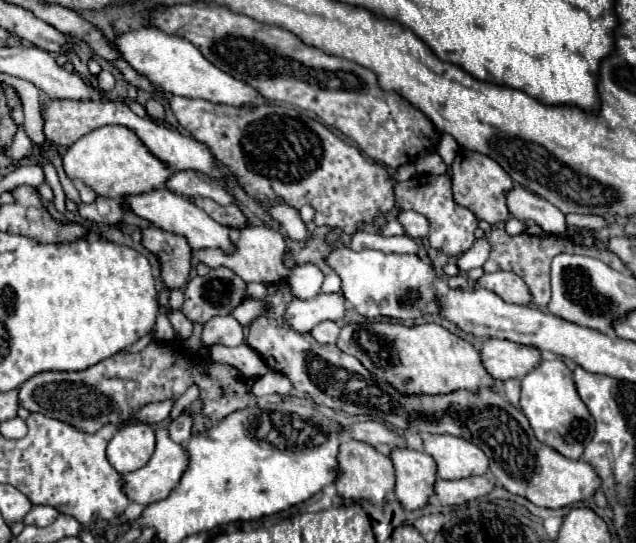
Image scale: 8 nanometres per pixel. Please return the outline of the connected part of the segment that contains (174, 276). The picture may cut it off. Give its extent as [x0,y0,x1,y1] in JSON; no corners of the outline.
[142,226,192,290]

